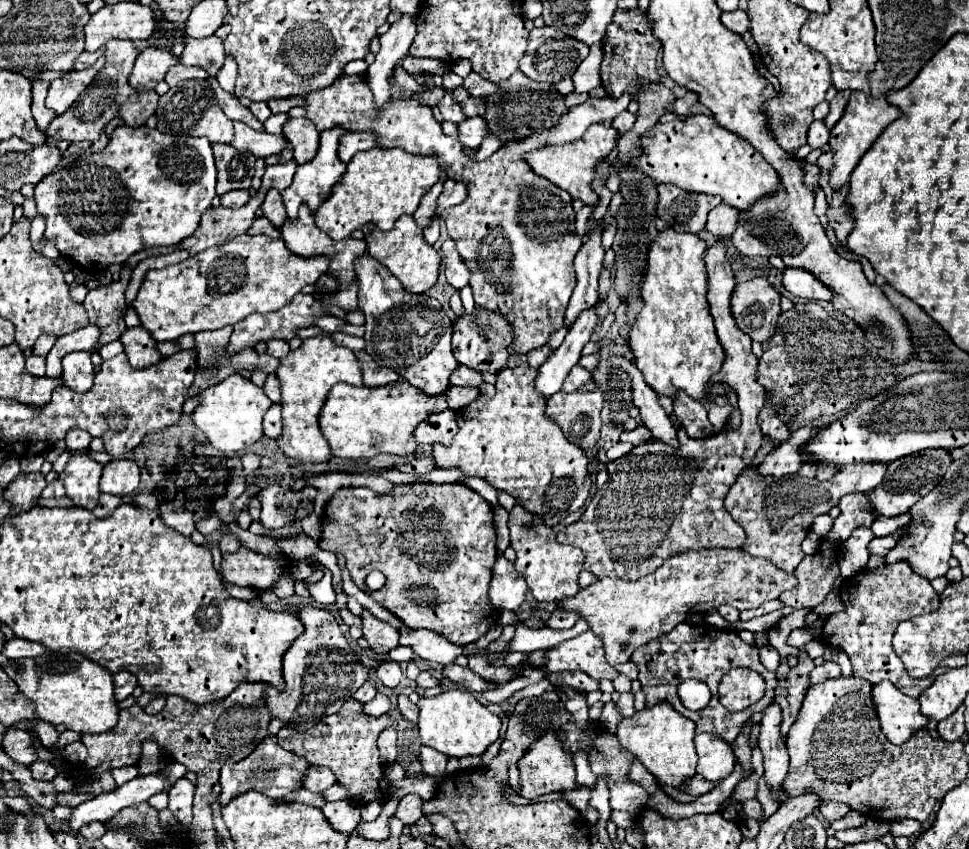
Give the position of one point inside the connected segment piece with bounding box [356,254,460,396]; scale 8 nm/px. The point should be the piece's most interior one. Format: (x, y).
(420, 351)

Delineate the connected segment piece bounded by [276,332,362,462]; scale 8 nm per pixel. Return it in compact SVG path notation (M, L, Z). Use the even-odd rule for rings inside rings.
M322 332L318 336L306 338L300 348L290 350L288 356L280 360L276 370L280 380L282 394L282 434L276 438L282 452L296 460L310 462L326 462L330 460L330 448L318 428L318 412L326 400L330 388L338 382L346 382L352 386L362 386L362 372L358 358L352 350L334 344L332 334Z

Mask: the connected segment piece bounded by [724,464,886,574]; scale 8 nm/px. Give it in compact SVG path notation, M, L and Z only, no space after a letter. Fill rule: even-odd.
M850 464L848 468L836 472L826 484L816 478L802 478L798 474L784 478L760 476L756 468L748 468L738 476L736 484L724 498L724 508L746 532L746 542L742 544L744 552L766 558L776 568L792 574L804 558L800 544L808 536L814 518L828 514L830 508L838 506L840 498L850 492L870 492L876 488L884 478L884 468L886 464Z

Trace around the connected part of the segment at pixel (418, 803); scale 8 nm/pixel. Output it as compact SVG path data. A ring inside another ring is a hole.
M406 794L396 810L396 818L400 818L406 826L412 826L418 822L418 818L424 814L422 812L422 798L418 794Z

